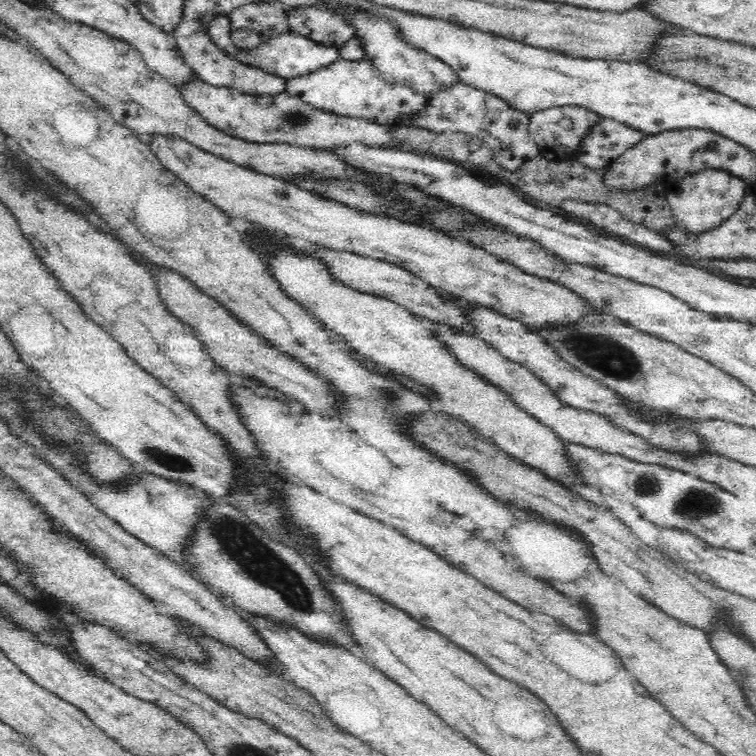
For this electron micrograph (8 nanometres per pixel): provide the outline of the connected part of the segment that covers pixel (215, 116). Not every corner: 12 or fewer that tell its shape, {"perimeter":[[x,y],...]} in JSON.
{"perimeter":[[190,77],[176,87],[208,124],[248,142],[378,147],[392,128],[290,96]]}

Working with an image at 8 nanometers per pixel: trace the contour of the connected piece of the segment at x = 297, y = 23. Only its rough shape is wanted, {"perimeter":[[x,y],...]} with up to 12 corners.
{"perimeter":[[289,8],[291,32],[338,48],[357,34],[346,17]]}

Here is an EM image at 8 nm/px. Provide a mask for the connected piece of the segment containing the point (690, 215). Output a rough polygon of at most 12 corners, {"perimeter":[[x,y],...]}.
{"perimeter":[[704,169],[668,192],[674,224],[709,231],[738,212],[748,181]]}

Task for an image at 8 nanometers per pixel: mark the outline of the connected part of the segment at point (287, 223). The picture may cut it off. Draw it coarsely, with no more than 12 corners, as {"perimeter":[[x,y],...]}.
{"perimeter":[[176,135],[166,170],[232,218],[404,267],[530,330],[590,304],[441,232],[300,190]]}

